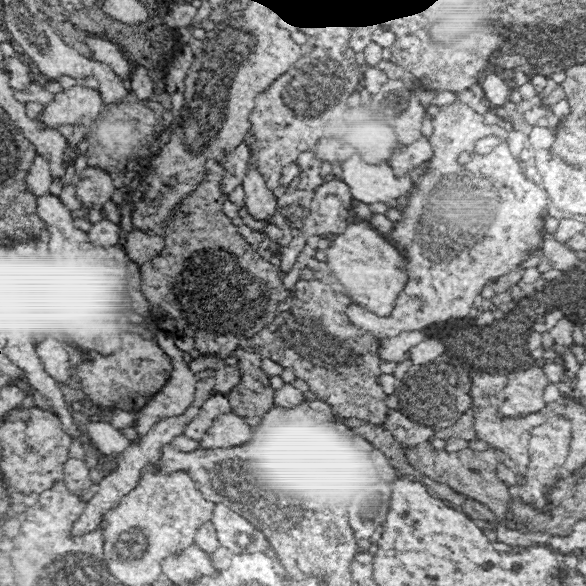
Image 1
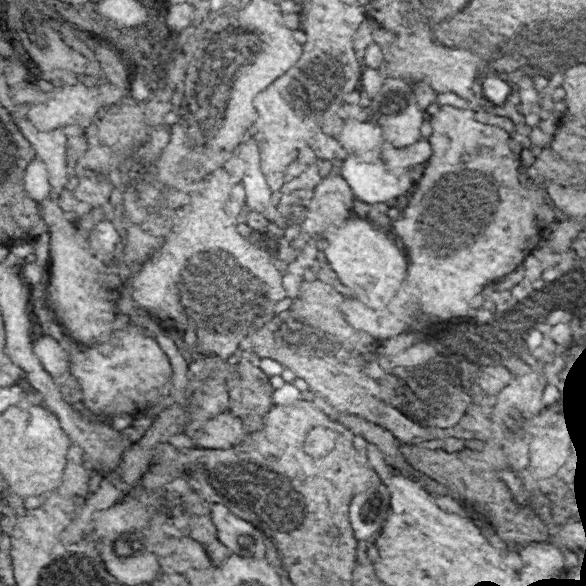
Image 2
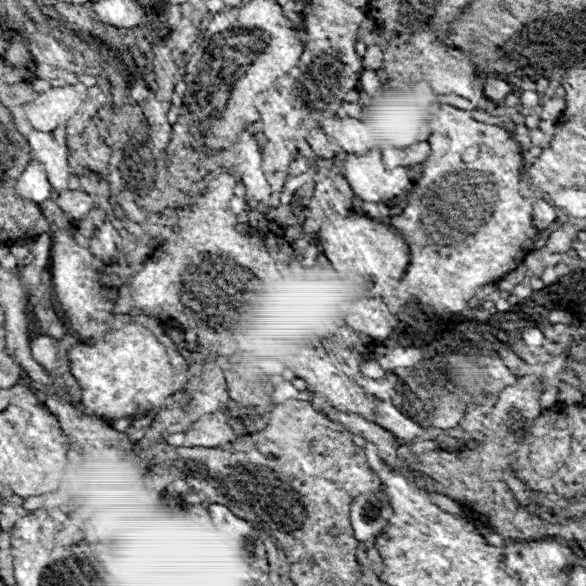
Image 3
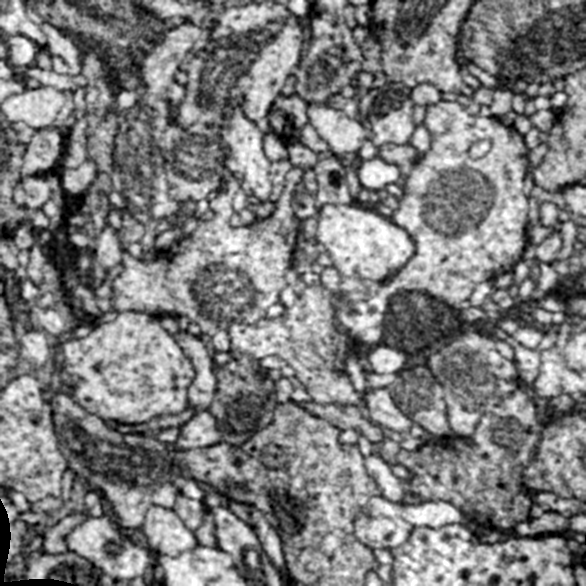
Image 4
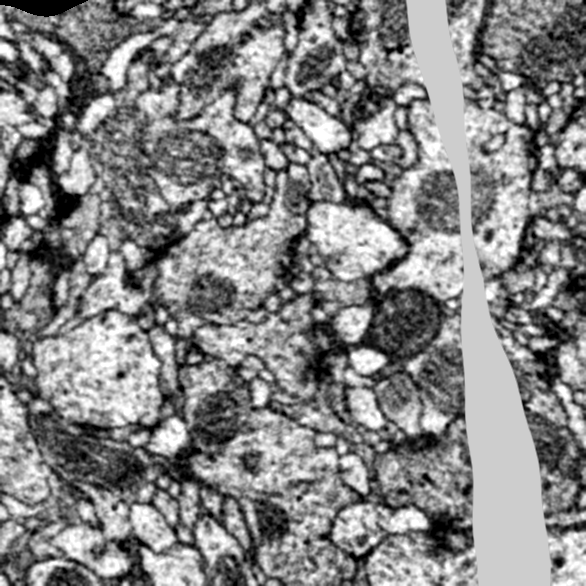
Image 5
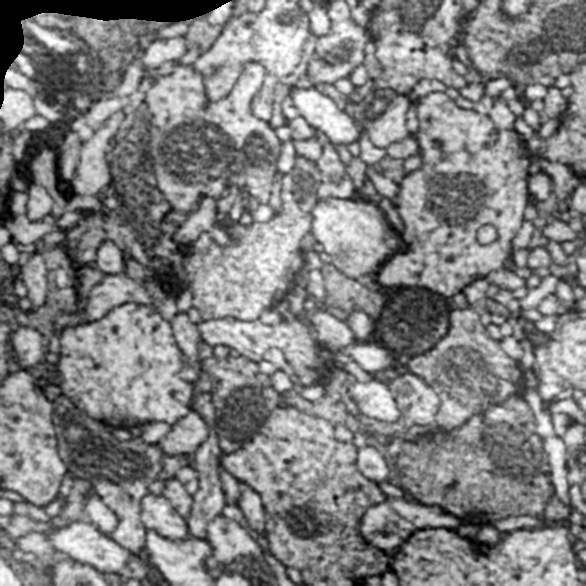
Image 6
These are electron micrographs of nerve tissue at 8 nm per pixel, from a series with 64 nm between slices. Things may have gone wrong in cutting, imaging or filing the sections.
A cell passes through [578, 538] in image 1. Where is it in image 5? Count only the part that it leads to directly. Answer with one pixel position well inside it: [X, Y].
[561, 519]

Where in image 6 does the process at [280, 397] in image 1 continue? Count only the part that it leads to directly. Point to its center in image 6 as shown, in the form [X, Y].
[282, 382]

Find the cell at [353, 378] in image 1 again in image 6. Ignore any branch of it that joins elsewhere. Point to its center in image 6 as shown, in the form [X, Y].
[252, 339]

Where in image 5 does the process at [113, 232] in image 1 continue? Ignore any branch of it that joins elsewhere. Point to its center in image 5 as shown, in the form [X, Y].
[97, 255]

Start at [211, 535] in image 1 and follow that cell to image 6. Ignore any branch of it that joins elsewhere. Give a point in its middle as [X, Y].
[173, 489]

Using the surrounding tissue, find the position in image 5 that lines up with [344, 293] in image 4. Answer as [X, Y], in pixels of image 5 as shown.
[336, 294]

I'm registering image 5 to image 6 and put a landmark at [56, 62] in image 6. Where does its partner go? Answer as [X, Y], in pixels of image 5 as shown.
[37, 65]

